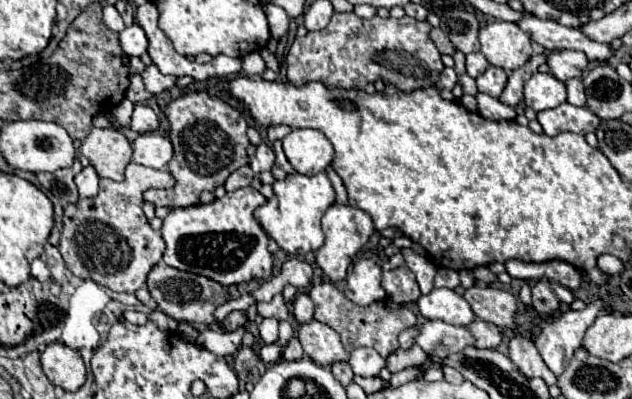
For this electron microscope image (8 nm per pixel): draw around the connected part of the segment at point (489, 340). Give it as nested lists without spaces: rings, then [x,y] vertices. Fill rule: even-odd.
[[[474,320],[468,326],[468,330],[470,330],[470,334],[474,334],[474,346],[476,348],[496,348],[502,342],[502,332],[494,324]]]

